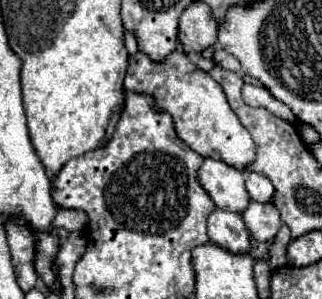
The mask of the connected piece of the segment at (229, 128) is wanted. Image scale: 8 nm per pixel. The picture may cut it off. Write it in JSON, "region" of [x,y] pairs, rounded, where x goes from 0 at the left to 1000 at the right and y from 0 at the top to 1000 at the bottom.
{"region":[[[537,171],[500,211],[469,204],[450,177],[419,177],[401,191],[388,298],[463,311],[481,331],[481,365],[531,378],[556,465],[575,472],[606,512],[693,538],[742,572],[761,572],[773,545],[786,545],[792,478],[711,358],[686,284],[655,251],[599,217],[568,171]]]}

